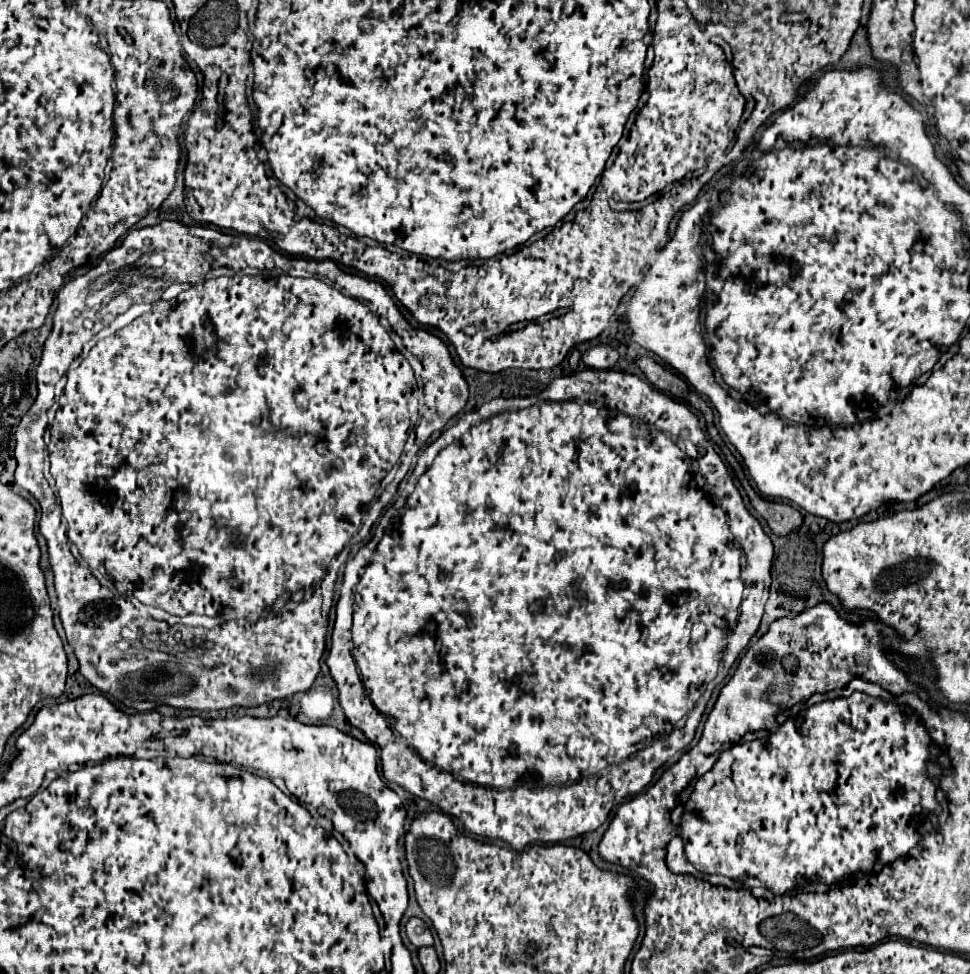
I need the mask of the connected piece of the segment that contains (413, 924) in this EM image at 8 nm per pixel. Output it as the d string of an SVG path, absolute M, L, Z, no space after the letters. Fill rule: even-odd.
M411 918L405 926L407 930L407 938L411 940L413 946L421 948L421 946L433 946L433 934L427 928L427 924L421 918Z

